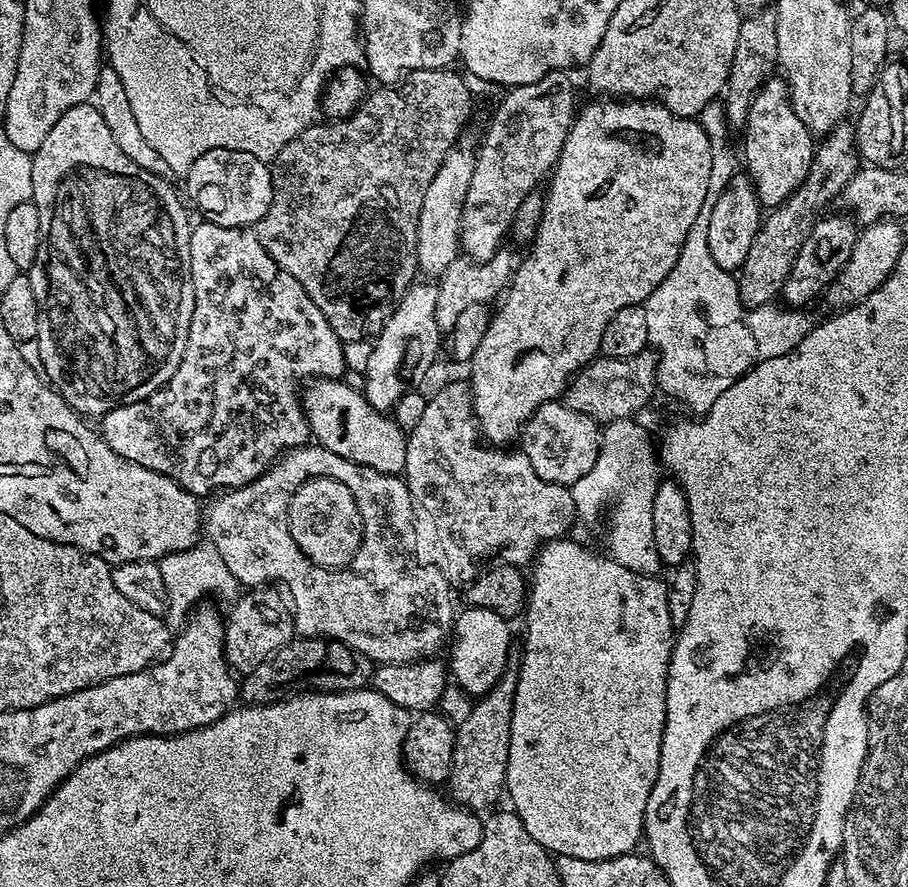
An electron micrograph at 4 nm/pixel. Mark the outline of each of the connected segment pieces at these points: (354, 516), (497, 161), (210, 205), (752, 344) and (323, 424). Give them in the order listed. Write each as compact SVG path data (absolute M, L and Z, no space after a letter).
M319 476L308 479L291 496L288 507L291 537L312 564L338 570L347 567L360 548L363 524L354 496L342 482Z
M564 70L551 72L538 78L538 82L509 87L505 91L508 93L501 98L500 105L484 132L484 141L481 142L480 148L475 149L474 174L470 174L470 190L466 190L464 199L460 251L469 261L483 262L501 251L503 244L500 243L503 242L504 236L506 240L509 235L514 214L518 214L518 206L522 206L530 193L541 187L542 181L555 168L564 149L568 129L571 128L578 111L576 96L572 93L572 80L568 76L571 75Z
M215 148L186 173L188 196L191 207L201 212L203 219L210 224L230 226L231 228L252 228L270 210L272 201L272 169L254 154L242 150Z
M719 99L708 103L699 114L699 122L706 130L712 147L712 165L710 166L710 183L706 186L706 199L702 201L702 210L698 210L698 218L694 218L694 226L690 226L690 234L686 234L686 242L682 242L682 250L678 254L678 262L674 262L674 270L662 278L659 288L652 291L650 302L643 305L646 314L646 330L648 343L654 349L656 358L656 382L661 393L673 396L676 400L684 400L684 404L695 414L703 414L718 402L718 394L722 390L730 390L738 377L744 376L758 362L766 362L766 358L778 358L787 352L793 352L806 338L813 328L813 321L808 321L808 312L787 306L776 308L775 303L761 304L758 308L748 308L740 301L740 286L737 277L731 272L722 270L710 255L710 244L706 242L706 234L710 226L710 213L714 211L714 202L732 183L738 172L738 152L728 145L729 133L726 131L724 106Z
M343 379L314 380L303 389L304 416L308 420L308 431L314 437L315 443L321 444L326 450L334 450L334 454L342 454L342 458L350 458L350 462L370 466L370 470L400 476L406 466L408 437L405 429L399 428L391 415L374 410L374 406L370 406L359 387L351 388L344 383Z

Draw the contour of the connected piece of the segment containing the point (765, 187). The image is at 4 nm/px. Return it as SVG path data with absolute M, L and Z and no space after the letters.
M773 78L762 85L760 92L752 100L748 123L742 135L742 164L743 167L744 164L748 167L746 175L755 188L761 205L771 210L779 204L785 204L790 194L794 194L798 186L802 186L810 170L814 136L806 126L802 126L802 118L794 114L792 100L788 96L788 85L783 79Z

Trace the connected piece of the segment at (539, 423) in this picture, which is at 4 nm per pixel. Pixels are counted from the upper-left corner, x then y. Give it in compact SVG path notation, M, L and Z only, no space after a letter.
M563 402L544 404L531 416L522 429L522 451L534 466L534 474L546 482L569 486L583 481L594 466L600 449L601 425L591 416L570 410Z

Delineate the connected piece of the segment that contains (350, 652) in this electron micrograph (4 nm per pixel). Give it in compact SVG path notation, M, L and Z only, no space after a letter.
M323 636L293 638L266 662L258 662L239 681L238 696L245 705L272 704L282 700L293 690L317 692L353 692L372 683L374 661L366 654L346 646L340 640L326 640Z

